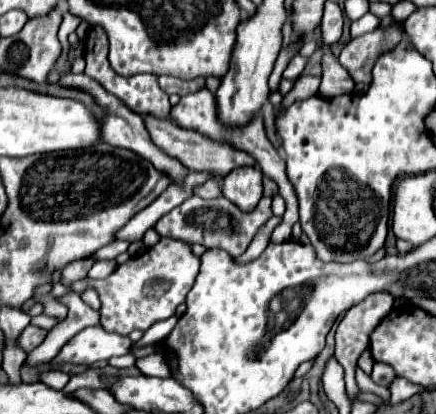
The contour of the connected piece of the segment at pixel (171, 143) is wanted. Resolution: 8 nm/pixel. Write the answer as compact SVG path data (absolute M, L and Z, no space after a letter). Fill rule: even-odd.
M143 115L143 121L145 121L145 129L151 135L151 141L161 151L165 151L169 157L175 157L177 161L181 161L191 171L213 171L213 175L227 175L231 169L245 167L245 165L255 165L255 159L251 155L247 155L245 151L237 151L231 145L211 141L211 139L207 139L199 133L187 131L187 129L179 129L169 119L157 119L153 115Z

